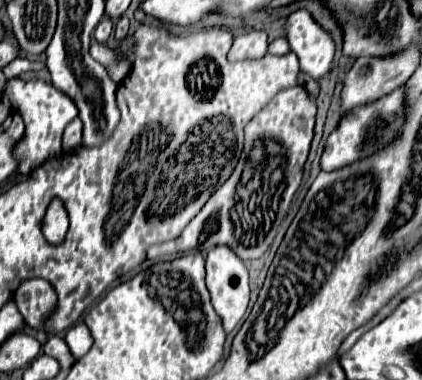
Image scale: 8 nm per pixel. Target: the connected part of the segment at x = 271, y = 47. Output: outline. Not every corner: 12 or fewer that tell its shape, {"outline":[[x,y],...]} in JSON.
{"outline":[[279,37],[268,45],[268,52],[285,55],[290,51],[288,41]]}

